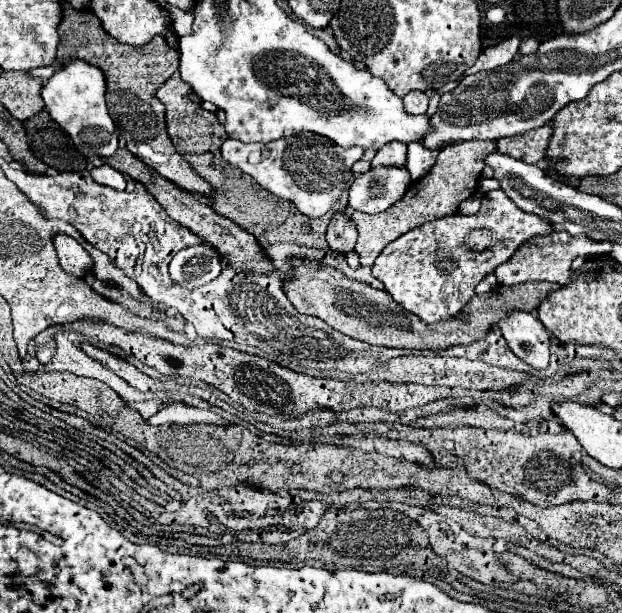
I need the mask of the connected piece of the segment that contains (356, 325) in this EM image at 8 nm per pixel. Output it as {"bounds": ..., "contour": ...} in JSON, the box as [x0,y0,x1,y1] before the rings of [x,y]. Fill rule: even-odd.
{"bounds":[282,258,558,350],"contour":[[[292,258],[294,274],[290,282],[286,282],[282,288],[292,302],[292,306],[300,314],[316,316],[324,320],[334,330],[368,342],[376,346],[388,346],[388,348],[408,348],[408,350],[444,350],[456,344],[468,344],[474,340],[480,340],[498,320],[502,320],[512,310],[526,310],[534,312],[540,302],[558,288],[558,284],[550,282],[528,282],[518,286],[496,286],[492,292],[486,294],[474,294],[470,304],[464,306],[464,312],[460,316],[454,316],[452,320],[442,320],[440,324],[424,324],[418,316],[412,316],[410,312],[404,312],[392,296],[386,290],[376,290],[370,284],[348,280],[340,270],[324,264],[324,262],[312,262],[304,258]],[[462,314],[468,318],[462,320]]]}

